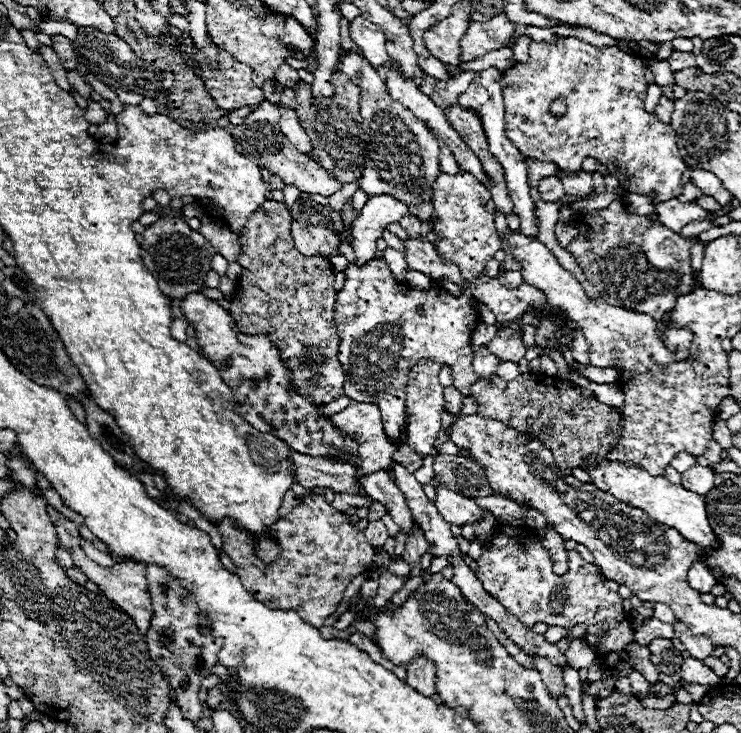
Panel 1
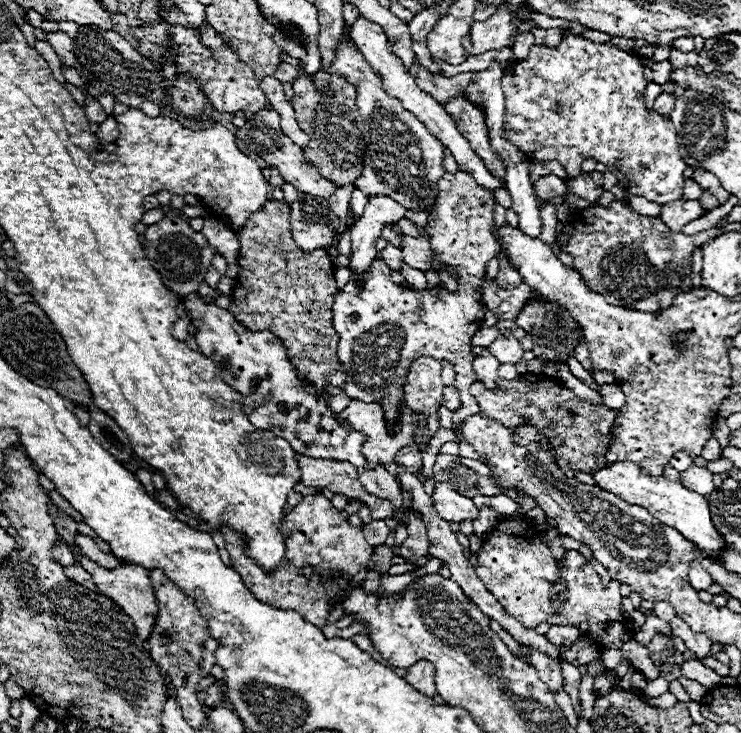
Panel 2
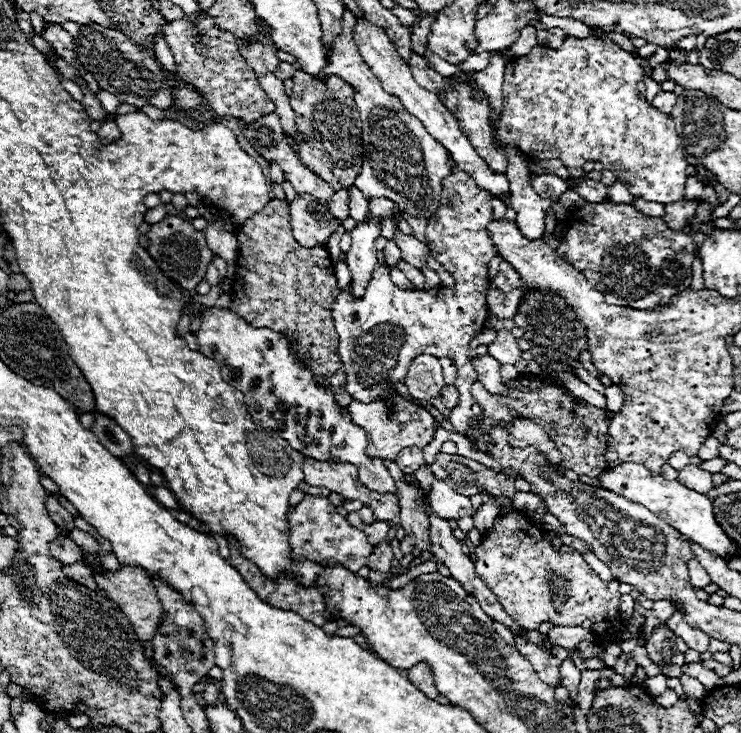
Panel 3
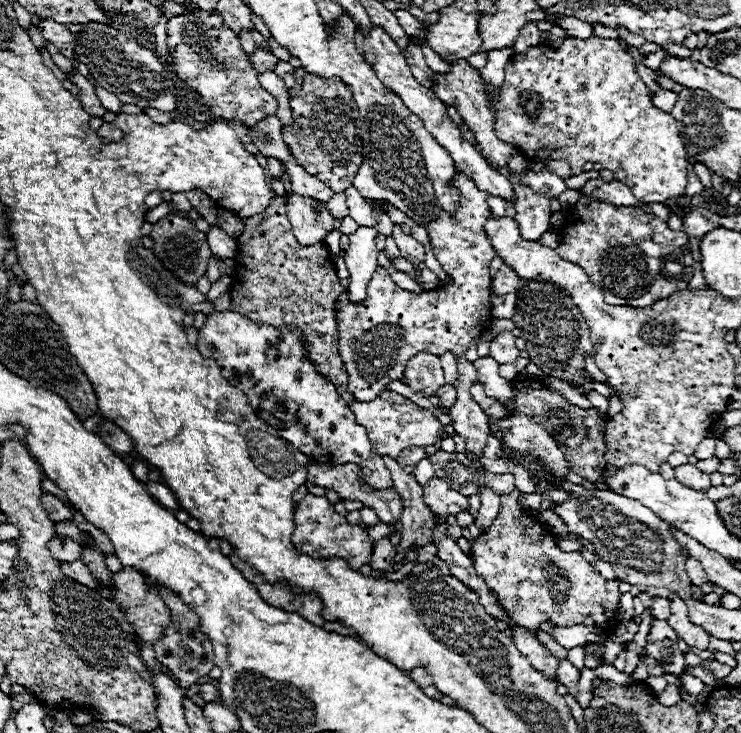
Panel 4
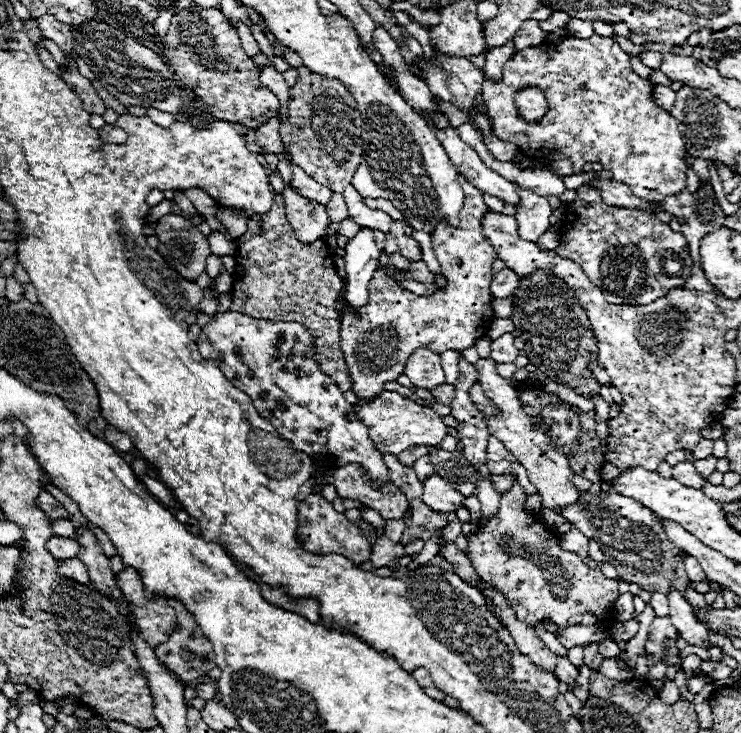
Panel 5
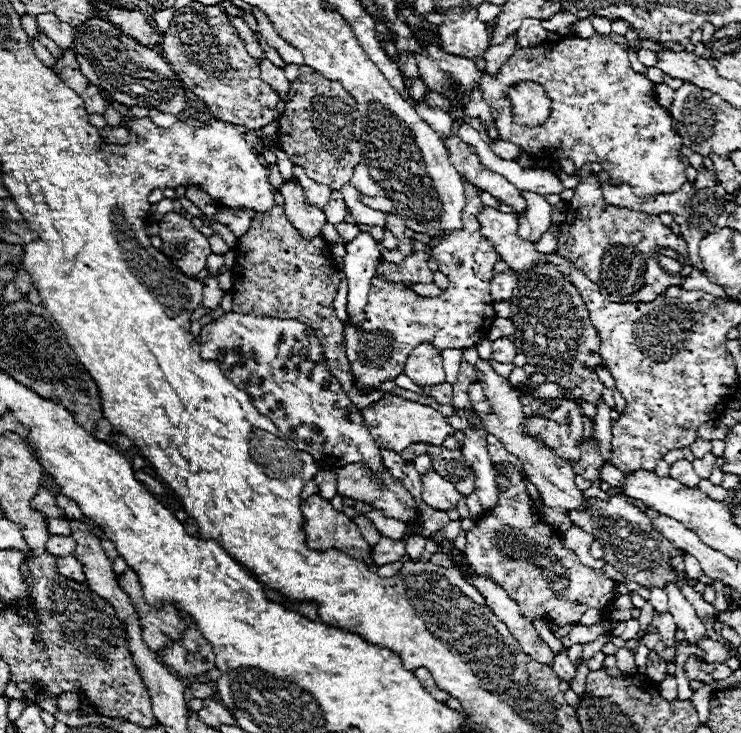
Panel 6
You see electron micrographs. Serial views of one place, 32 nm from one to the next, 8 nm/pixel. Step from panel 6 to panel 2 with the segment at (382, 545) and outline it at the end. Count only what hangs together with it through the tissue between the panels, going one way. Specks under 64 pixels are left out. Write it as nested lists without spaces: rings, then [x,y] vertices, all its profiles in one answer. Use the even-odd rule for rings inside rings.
[[[384,544],[382,546],[375,547],[374,558],[370,560],[370,570],[376,570],[380,574],[388,572],[390,564],[392,564],[393,552]]]

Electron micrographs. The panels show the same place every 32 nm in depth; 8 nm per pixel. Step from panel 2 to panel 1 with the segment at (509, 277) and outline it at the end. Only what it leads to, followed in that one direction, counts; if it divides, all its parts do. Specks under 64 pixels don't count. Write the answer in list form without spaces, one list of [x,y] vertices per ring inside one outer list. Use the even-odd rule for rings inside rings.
[[[504,272],[502,276],[498,276],[498,280],[502,282],[502,286],[506,286],[508,290],[512,290],[514,286],[520,286],[520,282],[524,282],[520,272]]]

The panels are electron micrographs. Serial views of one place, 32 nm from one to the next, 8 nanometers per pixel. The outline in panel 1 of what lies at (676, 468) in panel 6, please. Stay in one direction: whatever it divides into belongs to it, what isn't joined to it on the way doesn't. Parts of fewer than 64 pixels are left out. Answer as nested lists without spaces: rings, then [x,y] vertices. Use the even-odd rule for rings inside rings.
[[[692,466],[690,470],[682,472],[682,486],[686,486],[686,490],[694,490],[696,494],[706,494],[714,488],[714,472],[706,466]]]

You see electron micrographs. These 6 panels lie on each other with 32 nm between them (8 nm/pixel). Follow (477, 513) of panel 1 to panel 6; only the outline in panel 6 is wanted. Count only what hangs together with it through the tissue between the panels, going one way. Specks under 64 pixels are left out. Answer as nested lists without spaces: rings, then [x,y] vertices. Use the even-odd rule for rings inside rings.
[[[430,470],[428,474],[422,476],[422,500],[424,504],[432,506],[434,510],[452,510],[456,508],[456,504],[460,502],[462,494],[454,488],[452,482],[448,482],[446,478],[442,478],[440,474],[436,474],[434,470]]]

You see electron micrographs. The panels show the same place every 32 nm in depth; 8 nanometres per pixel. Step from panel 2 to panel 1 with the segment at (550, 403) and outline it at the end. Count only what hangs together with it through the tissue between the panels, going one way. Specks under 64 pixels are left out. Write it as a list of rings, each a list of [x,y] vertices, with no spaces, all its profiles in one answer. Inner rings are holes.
[[[520,374],[512,382],[506,381],[500,376],[494,376],[490,380],[480,378],[472,386],[470,394],[474,394],[474,398],[478,398],[478,404],[480,404],[478,414],[482,414],[482,418],[494,418],[494,420],[504,422],[510,428],[518,428],[522,432],[532,432],[546,448],[550,448],[554,452],[554,460],[558,462],[558,468],[562,468],[562,470],[582,466],[584,458],[592,460],[592,462],[600,462],[602,458],[606,458],[606,454],[618,442],[618,426],[622,426],[622,408],[612,408],[594,398],[584,398],[576,392],[576,388],[572,384],[568,384],[566,380],[562,380],[558,376]]]

